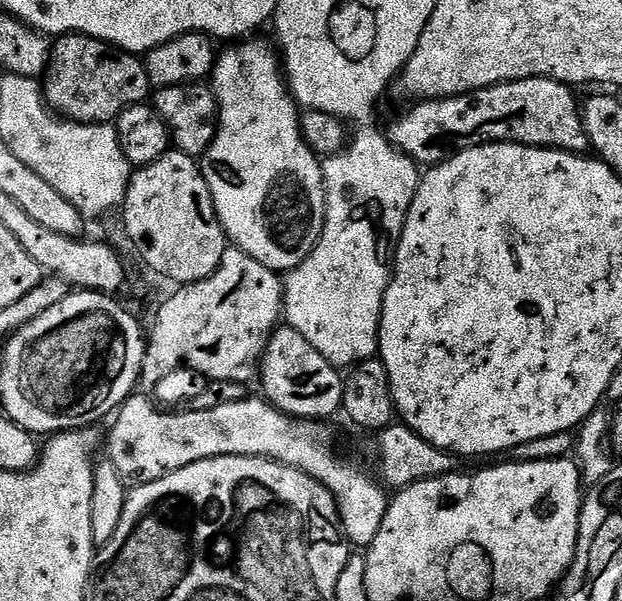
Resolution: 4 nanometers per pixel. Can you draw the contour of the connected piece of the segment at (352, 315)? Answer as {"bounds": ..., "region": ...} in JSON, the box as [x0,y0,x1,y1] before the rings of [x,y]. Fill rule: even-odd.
{"bounds":[283,128,421,370],"region":[[[360,128],[356,132],[356,141],[349,143],[341,152],[329,155],[323,161],[324,169],[324,232],[320,235],[320,241],[314,246],[314,250],[299,266],[293,268],[291,272],[283,277],[284,282],[284,311],[283,319],[287,327],[298,330],[326,362],[330,362],[334,367],[341,370],[351,369],[353,366],[361,364],[364,360],[371,360],[377,355],[380,347],[380,315],[382,314],[382,302],[388,289],[388,284],[392,281],[393,269],[390,265],[394,260],[394,249],[397,242],[400,241],[400,235],[406,222],[406,214],[410,210],[410,202],[420,185],[421,169],[415,160],[405,152],[400,151],[387,135],[384,136],[376,128]]]}

